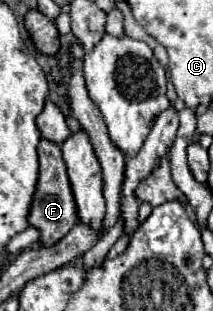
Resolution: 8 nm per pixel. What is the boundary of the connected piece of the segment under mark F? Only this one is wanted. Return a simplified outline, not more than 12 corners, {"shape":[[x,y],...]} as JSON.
{"shape":[[41,139],[29,225],[53,245],[77,223],[59,145]]}

